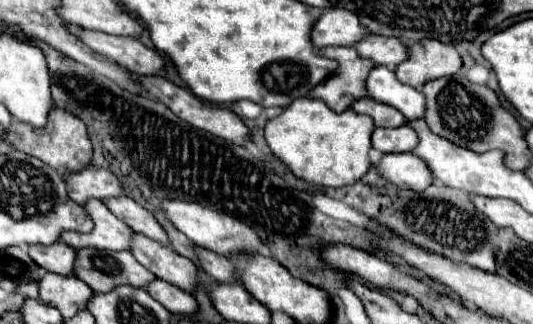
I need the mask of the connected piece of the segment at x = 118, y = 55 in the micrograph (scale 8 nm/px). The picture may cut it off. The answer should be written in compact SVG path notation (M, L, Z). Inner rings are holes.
M67 24L67 30L73 36L79 36L97 54L109 58L111 62L117 62L119 66L123 66L135 74L145 74L145 76L159 74L165 66L163 58L155 50L145 48L137 38L93 32L93 30L85 30L77 24Z

